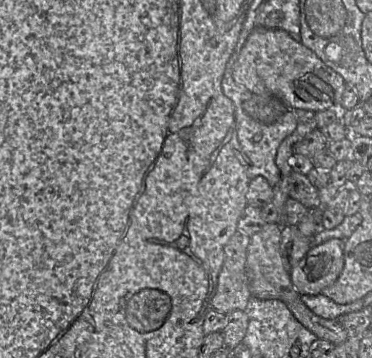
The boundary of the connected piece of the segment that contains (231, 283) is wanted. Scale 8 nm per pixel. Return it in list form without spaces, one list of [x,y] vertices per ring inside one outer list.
[[[237,230],[224,247],[225,258],[211,300],[211,308],[220,313],[244,311],[251,297],[246,275],[249,243],[250,237]]]

